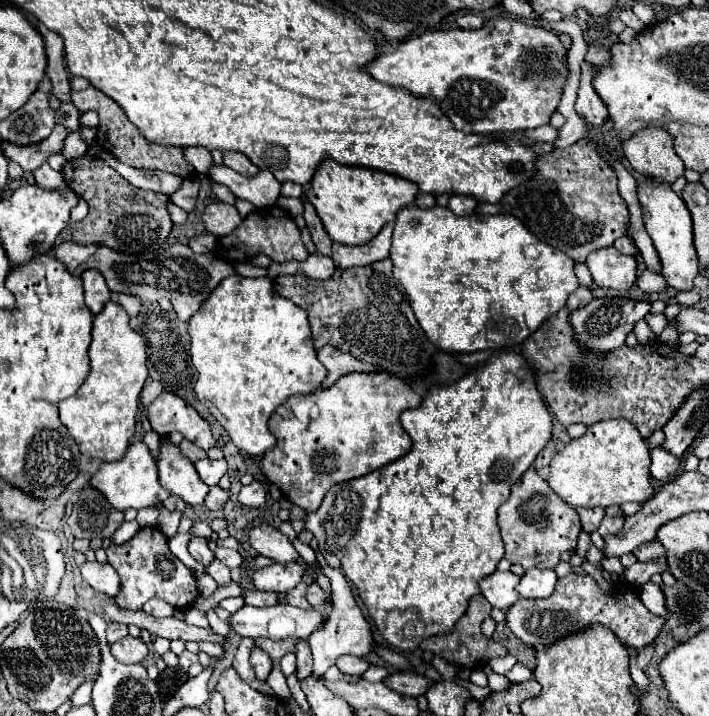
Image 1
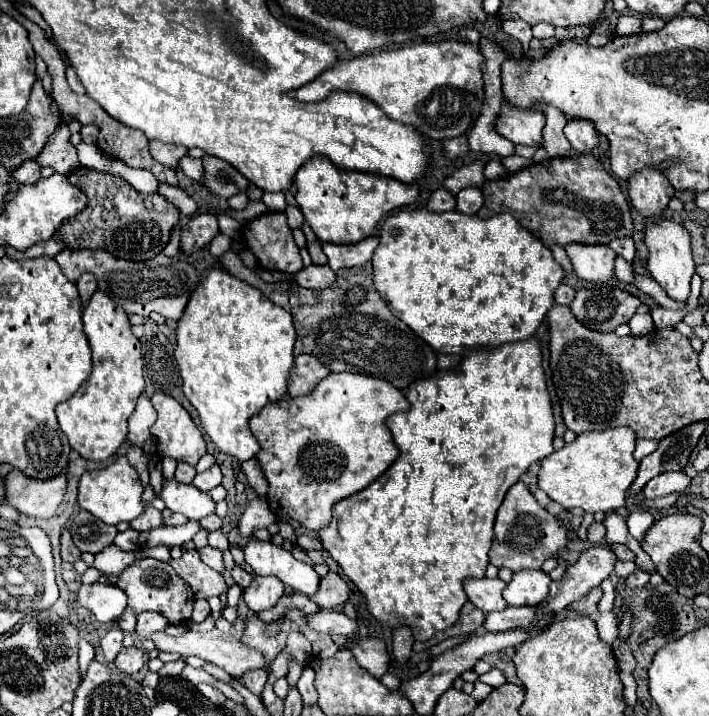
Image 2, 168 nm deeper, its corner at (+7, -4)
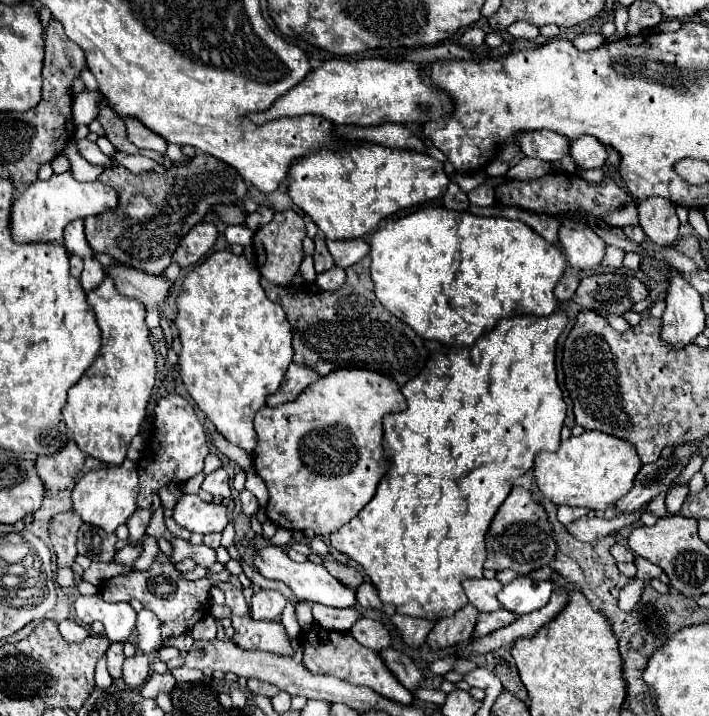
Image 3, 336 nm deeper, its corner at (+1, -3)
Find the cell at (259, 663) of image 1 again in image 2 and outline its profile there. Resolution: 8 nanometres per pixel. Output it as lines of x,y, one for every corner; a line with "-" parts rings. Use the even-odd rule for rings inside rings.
247,670
243,674
243,684
253,692
253,694
261,694
263,684
267,682
267,672
265,670

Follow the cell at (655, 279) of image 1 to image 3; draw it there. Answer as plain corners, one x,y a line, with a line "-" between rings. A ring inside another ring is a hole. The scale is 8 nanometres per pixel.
605,247
605,257
603,257
603,263
609,265
609,267
615,267
619,269
623,263
623,255
625,251
623,249
617,249
617,247

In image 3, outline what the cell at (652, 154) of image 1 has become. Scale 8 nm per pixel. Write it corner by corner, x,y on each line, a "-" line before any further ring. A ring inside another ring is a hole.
663,197
641,201
639,225
651,243
661,247
673,245
679,233
679,219
675,215
675,205
671,205
671,201
663,201

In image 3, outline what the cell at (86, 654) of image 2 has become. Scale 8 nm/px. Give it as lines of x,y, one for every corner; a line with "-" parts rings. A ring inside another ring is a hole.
65,619
65,621
61,621
59,623
59,633
63,635
63,639
65,641
81,641
83,637
87,637
89,633
87,633
87,629
79,623
79,621
75,621
75,619

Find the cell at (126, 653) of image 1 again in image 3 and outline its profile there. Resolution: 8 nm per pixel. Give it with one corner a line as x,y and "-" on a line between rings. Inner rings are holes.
137,651
135,657
125,659
123,663
123,681
129,689
139,689
147,681
149,673
151,673
149,659
141,651

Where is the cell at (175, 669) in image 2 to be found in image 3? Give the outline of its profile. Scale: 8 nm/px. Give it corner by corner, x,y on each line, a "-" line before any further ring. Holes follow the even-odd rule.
169,671
163,673
163,675
153,673
149,677
149,681
141,687
141,695
147,697
147,699
155,699
159,693
169,693
173,687
175,687
175,679

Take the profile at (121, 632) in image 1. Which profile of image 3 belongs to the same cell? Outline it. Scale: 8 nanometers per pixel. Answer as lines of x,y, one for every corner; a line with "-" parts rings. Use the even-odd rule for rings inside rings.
111,643
109,651
107,651
107,671
113,679
119,679
121,677
121,665
125,661
125,655
123,655
123,645
115,645

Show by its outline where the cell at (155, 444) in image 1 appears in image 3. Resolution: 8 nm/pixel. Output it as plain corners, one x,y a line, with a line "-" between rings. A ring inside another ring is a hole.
135,511
129,519
127,519
127,527
129,527
129,543
137,545
141,543
145,529
151,521
151,511

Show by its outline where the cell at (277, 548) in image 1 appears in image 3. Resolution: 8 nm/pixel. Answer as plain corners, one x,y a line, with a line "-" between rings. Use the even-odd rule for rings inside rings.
265,547
263,551
257,553
255,557
255,567
257,571
267,577
267,579
277,579
283,581
299,601
311,601
311,603
321,603
327,607
353,607
357,603
355,599
355,589
343,585
339,579
335,579
333,575
329,575
329,571
323,565
315,565
311,561
305,563
295,563
287,557
287,553
279,547

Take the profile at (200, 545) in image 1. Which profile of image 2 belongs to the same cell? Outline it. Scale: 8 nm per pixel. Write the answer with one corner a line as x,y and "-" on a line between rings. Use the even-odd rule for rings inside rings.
185,550
181,558
171,560
175,572
193,588
195,598
211,598
227,592
227,584
219,572
205,566
197,550

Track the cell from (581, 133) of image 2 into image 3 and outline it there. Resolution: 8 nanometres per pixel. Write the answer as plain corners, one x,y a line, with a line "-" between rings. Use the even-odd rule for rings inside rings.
579,137
571,143
571,157
577,169
601,169
607,159
605,147
593,137

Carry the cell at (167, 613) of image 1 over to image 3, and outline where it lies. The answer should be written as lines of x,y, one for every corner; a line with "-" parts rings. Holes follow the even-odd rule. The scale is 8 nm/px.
147,609
137,613
137,647
141,653
153,653
163,647
159,619

